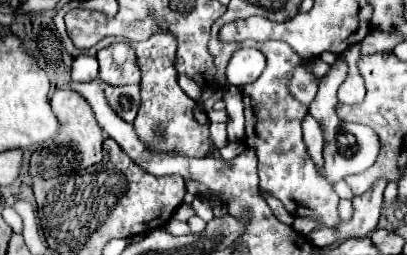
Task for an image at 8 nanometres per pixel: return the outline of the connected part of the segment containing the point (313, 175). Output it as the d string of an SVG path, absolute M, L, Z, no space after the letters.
M258 42L258 50L266 56L266 70L262 76L242 88L244 94L244 114L246 114L246 146L254 148L258 158L258 176L260 192L266 192L278 200L292 198L298 206L310 210L310 218L320 222L322 228L338 228L342 224L338 214L338 194L324 180L318 166L310 158L306 144L302 140L302 120L308 114L308 106L290 98L290 74L296 66L302 64L302 58L282 42Z

